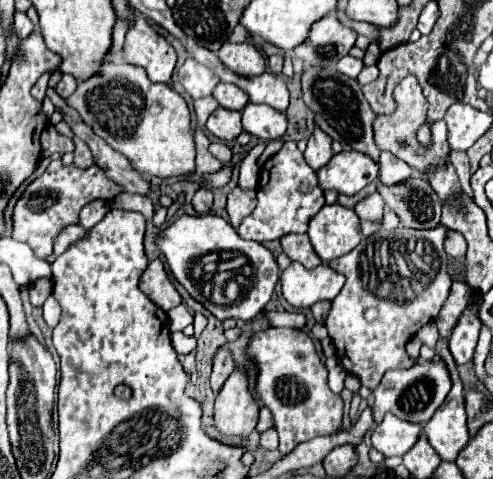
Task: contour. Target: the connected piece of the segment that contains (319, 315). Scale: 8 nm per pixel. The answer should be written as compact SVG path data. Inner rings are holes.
M318 301L316 305L312 305L314 319L316 319L318 323L324 323L326 317L328 317L328 313L330 313L330 309L332 309L332 301Z

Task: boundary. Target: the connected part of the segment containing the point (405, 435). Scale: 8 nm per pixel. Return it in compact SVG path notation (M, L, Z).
M388 413L384 421L374 427L370 441L372 447L378 449L384 457L392 457L392 455L404 455L416 443L418 435L420 435L420 425L408 423Z

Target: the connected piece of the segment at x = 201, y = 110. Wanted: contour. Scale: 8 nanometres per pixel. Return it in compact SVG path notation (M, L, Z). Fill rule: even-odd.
M202 97L202 99L196 99L194 101L194 111L196 111L196 117L198 117L198 127L204 127L206 125L206 119L208 115L218 107L216 99L214 97Z

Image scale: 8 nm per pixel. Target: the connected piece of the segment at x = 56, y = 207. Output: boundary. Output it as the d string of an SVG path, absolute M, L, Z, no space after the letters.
M52 161L48 169L36 177L28 187L26 193L16 201L12 211L12 237L16 241L24 241L30 245L38 259L48 259L52 255L52 241L56 233L70 225L78 223L78 213L84 203L92 199L114 199L122 191L120 185L112 183L98 165L88 169L78 169L74 165L64 167L62 161Z

